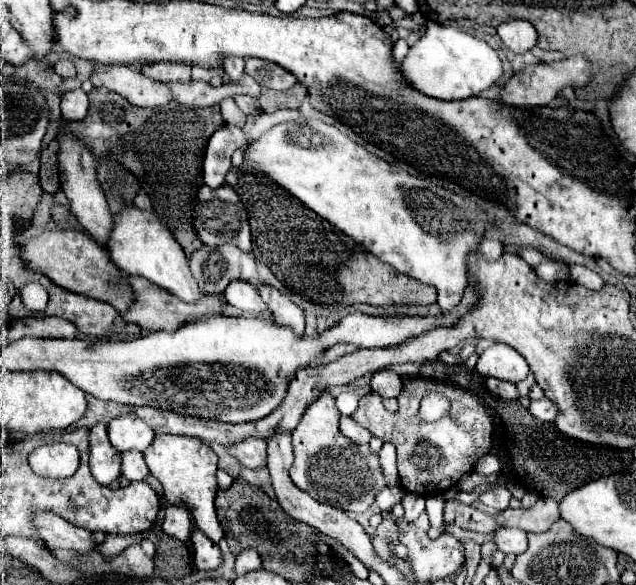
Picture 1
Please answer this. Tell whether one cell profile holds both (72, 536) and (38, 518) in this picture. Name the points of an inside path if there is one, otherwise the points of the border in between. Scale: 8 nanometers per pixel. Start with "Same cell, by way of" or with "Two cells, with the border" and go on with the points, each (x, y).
Same cell, by way of (55, 525)

